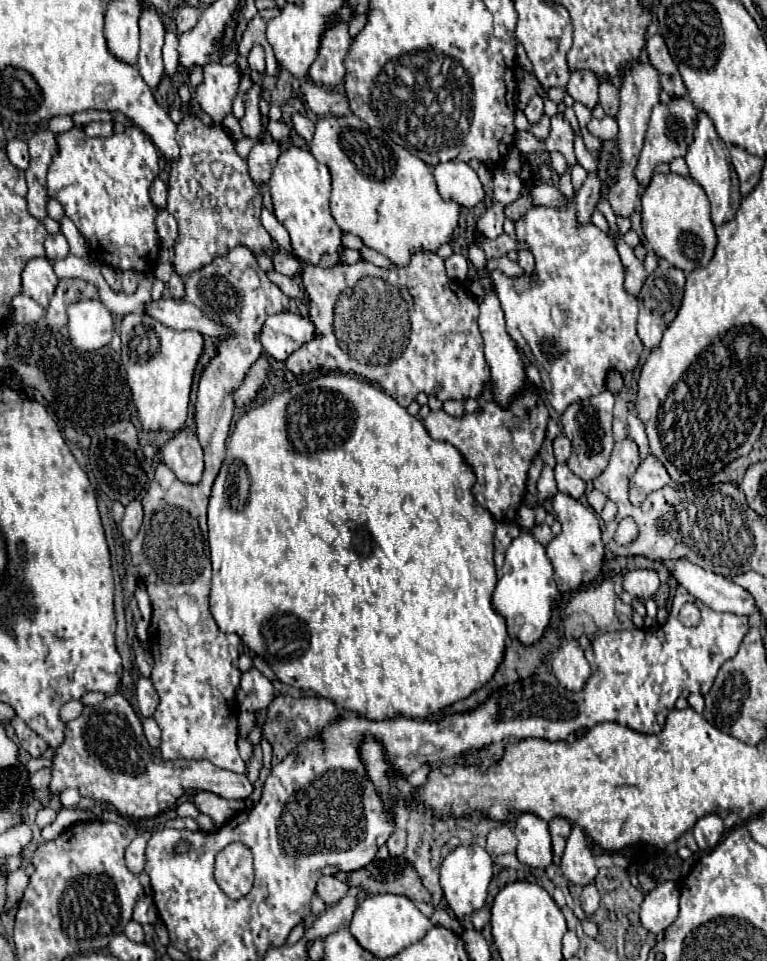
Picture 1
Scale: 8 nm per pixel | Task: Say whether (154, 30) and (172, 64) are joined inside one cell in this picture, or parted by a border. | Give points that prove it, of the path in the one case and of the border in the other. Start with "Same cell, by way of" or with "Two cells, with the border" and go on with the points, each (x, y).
Two cells, with the border (166, 28), (166, 37), (164, 40), (162, 50), (162, 58), (165, 66), (166, 76)

